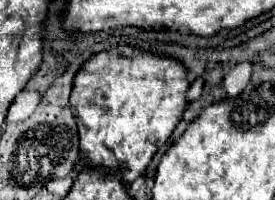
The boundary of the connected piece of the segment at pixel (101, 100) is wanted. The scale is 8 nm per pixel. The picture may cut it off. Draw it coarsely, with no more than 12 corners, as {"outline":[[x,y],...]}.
{"outline":[[118,44],[70,96],[90,166],[132,184],[186,110],[186,66]]}

